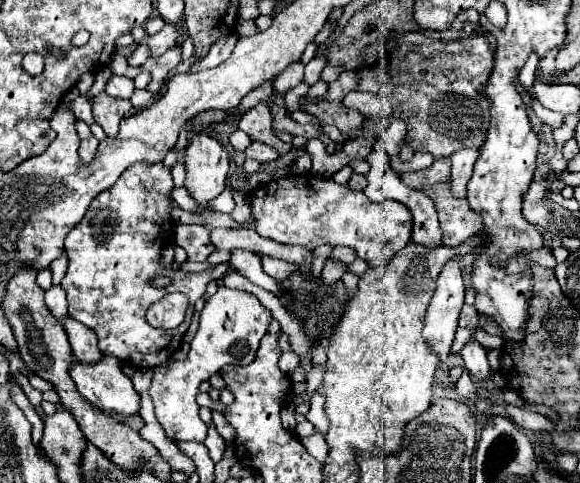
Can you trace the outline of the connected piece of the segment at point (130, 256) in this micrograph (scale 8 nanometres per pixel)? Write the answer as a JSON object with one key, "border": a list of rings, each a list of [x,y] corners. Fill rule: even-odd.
{"border":[[[139,164],[139,166],[131,166],[117,180],[111,188],[107,188],[105,192],[101,192],[99,196],[93,198],[91,206],[87,208],[85,218],[67,234],[65,238],[65,252],[69,258],[69,266],[67,266],[67,274],[61,282],[61,286],[67,292],[67,302],[69,302],[69,316],[79,320],[81,324],[85,324],[87,328],[91,328],[97,338],[99,338],[99,350],[103,354],[113,354],[117,356],[121,362],[129,362],[137,368],[155,368],[157,364],[169,360],[169,356],[173,356],[183,340],[183,334],[189,328],[189,320],[193,316],[193,306],[195,302],[205,294],[205,288],[211,280],[219,280],[223,278],[225,270],[229,264],[219,264],[217,270],[209,270],[209,272],[201,272],[199,274],[183,274],[183,272],[165,272],[159,266],[159,258],[161,258],[161,250],[163,246],[169,242],[173,224],[171,224],[171,204],[169,204],[169,194],[173,190],[173,176],[167,168],[160,168],[160,164],[147,166],[147,164]],[[157,276],[169,276],[171,284],[167,286],[167,290],[159,290],[157,286],[153,286],[153,278]],[[181,276],[187,276],[187,284],[181,284]],[[169,292],[185,292],[185,296],[189,298],[189,310],[185,320],[181,322],[181,326],[177,326],[175,330],[161,330],[161,328],[153,328],[145,322],[145,312],[151,304],[159,302],[165,294]]]}

